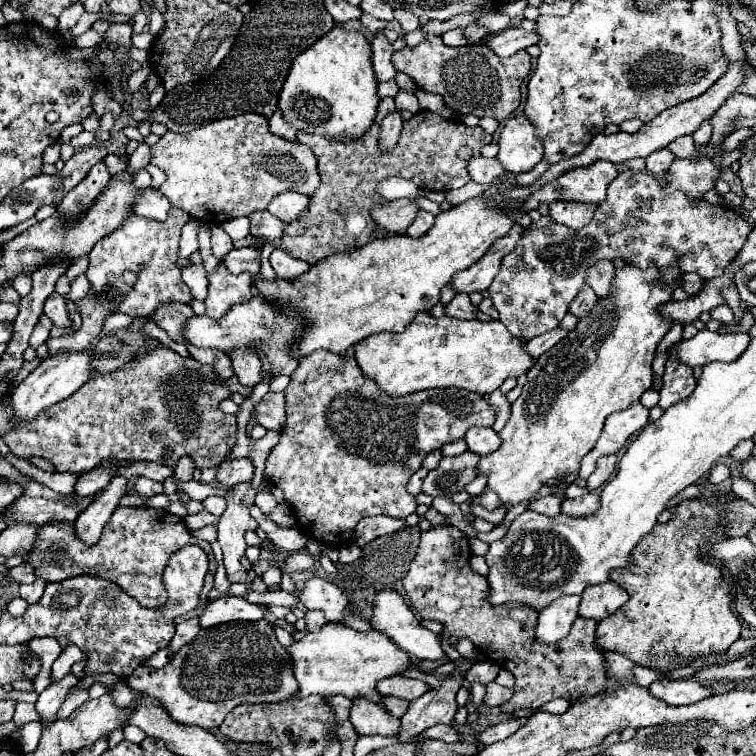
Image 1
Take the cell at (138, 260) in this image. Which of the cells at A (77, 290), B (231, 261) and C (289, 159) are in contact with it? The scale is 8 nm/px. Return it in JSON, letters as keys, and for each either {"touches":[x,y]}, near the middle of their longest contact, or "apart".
{"A":{"touches":[88,280]},"B":"apart","C":{"touches":[183,209]}}

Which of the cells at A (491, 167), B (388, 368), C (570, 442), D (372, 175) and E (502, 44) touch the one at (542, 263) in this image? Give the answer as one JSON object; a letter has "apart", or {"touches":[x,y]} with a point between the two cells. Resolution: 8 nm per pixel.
{"A":"apart","B":{"touches":[510,332]},"C":{"touches":[655,264]},"D":"apart","E":"apart"}

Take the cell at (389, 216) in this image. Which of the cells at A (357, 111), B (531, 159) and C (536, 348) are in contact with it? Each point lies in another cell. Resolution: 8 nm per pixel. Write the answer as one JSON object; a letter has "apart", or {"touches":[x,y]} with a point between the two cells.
{"A":"apart","B":"apart","C":"apart"}

